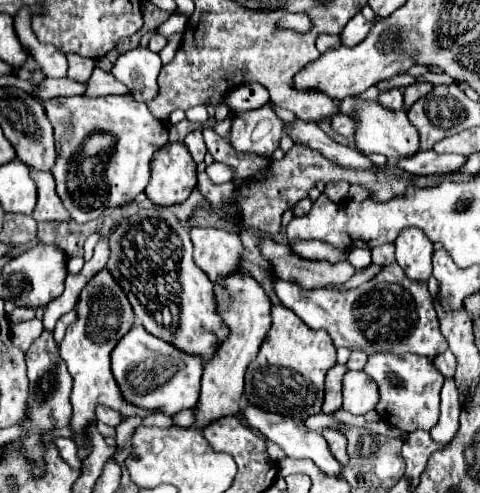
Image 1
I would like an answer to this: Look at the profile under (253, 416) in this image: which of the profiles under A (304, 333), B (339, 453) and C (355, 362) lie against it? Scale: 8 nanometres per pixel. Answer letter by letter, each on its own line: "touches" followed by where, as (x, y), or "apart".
A: touches (273, 411)
B: touches (329, 449)
C: apart

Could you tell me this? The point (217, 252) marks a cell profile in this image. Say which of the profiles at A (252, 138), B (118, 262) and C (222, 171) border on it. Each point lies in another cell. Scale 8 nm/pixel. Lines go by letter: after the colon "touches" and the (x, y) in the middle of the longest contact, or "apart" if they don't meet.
A: apart
B: touches (194, 260)
C: apart

